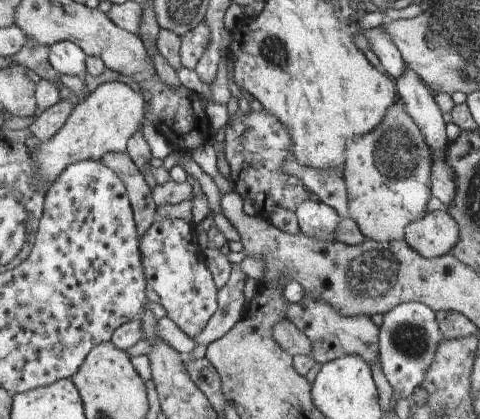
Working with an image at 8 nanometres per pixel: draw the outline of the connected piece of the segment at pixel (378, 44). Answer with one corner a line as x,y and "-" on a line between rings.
383,25
363,31
372,44
371,51
377,55
384,73
393,81
398,80
405,71
405,62
391,38
383,31

